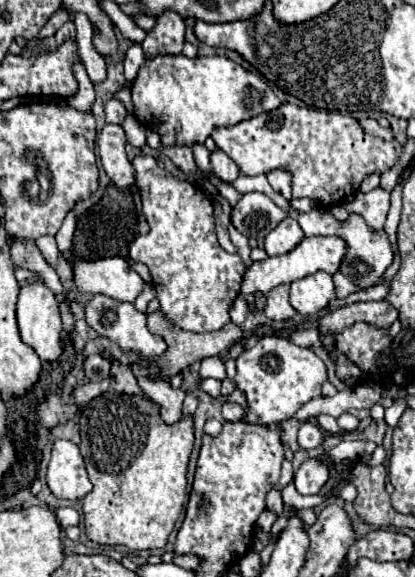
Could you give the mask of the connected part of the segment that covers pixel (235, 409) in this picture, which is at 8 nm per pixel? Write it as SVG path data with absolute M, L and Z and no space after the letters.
M227 402L227 404L223 404L223 416L225 416L225 420L231 420L231 422L241 420L243 418L243 408L239 404Z

